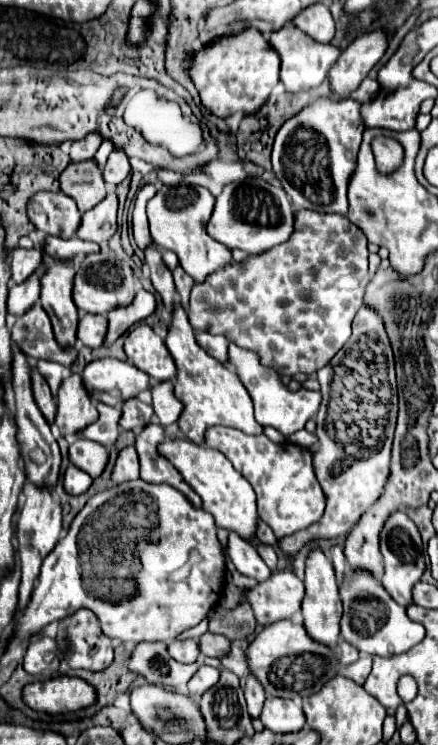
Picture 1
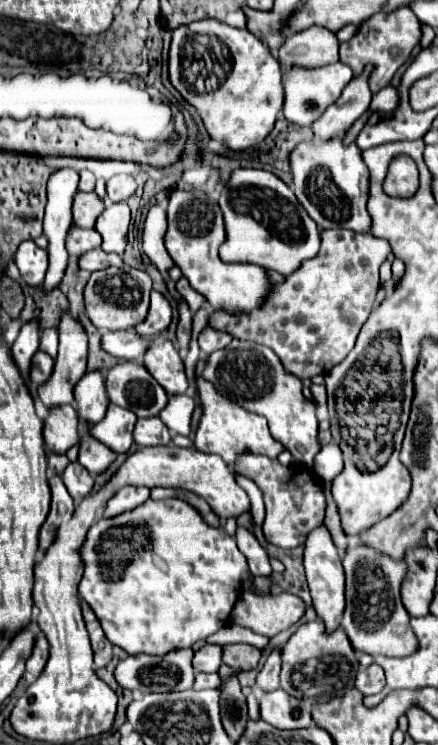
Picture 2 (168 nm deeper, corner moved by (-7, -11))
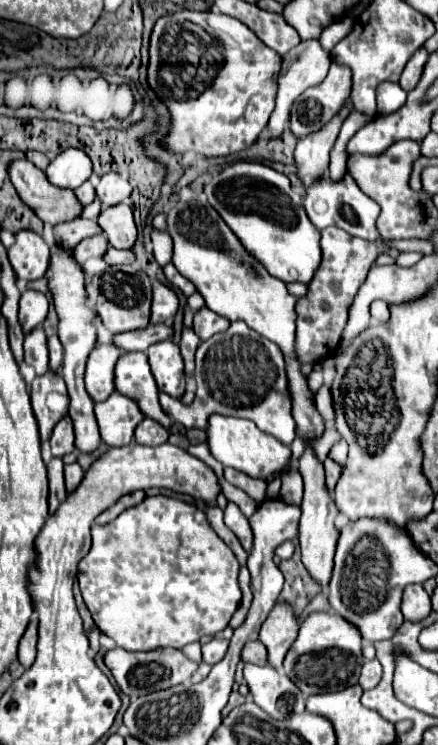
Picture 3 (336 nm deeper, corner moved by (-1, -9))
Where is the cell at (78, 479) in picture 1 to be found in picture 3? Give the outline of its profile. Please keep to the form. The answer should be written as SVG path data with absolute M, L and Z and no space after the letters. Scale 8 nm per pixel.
M72 463L72 465L64 467L64 477L66 477L66 489L74 491L76 485L80 485L80 479L84 477L84 471L78 463Z

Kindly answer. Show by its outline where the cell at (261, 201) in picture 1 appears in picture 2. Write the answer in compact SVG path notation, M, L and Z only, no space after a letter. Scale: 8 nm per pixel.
M236 169L220 195L220 209L226 225L226 239L220 247L222 261L254 263L282 275L292 273L304 259L312 259L320 249L316 223L306 215L294 193L270 171Z

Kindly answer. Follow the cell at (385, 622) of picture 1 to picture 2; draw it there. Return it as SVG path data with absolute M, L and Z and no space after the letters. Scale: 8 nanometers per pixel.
M366 545L350 547L342 559L346 571L346 611L340 627L344 627L352 647L372 657L406 657L418 651L414 631L410 631L410 615L400 601L400 583L406 575L406 563L376 553Z

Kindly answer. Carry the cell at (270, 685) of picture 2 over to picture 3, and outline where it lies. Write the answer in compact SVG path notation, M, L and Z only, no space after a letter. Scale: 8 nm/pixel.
M276 603L268 619L262 625L260 641L268 647L268 663L274 669L282 669L286 651L298 637L298 617L288 603Z

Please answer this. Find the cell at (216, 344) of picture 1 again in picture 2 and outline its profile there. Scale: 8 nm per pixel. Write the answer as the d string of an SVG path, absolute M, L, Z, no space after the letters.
M206 327L198 337L198 345L202 349L202 355L210 355L214 351L220 351L230 341L232 341L232 337L228 333L220 333L220 331L214 331L210 327Z

